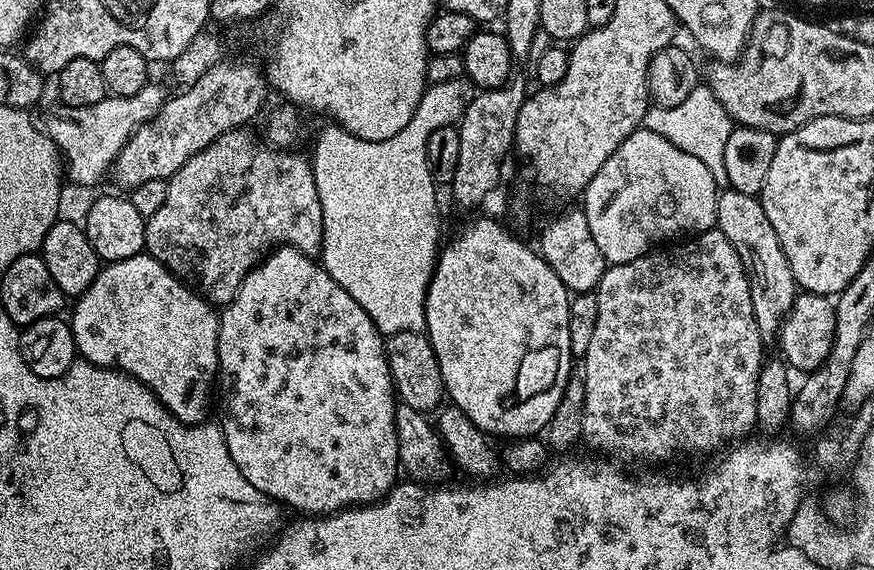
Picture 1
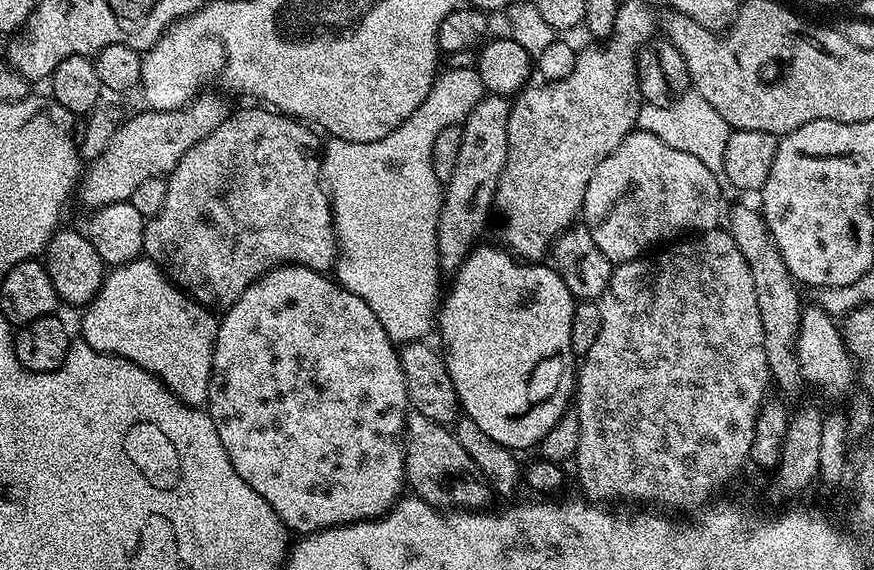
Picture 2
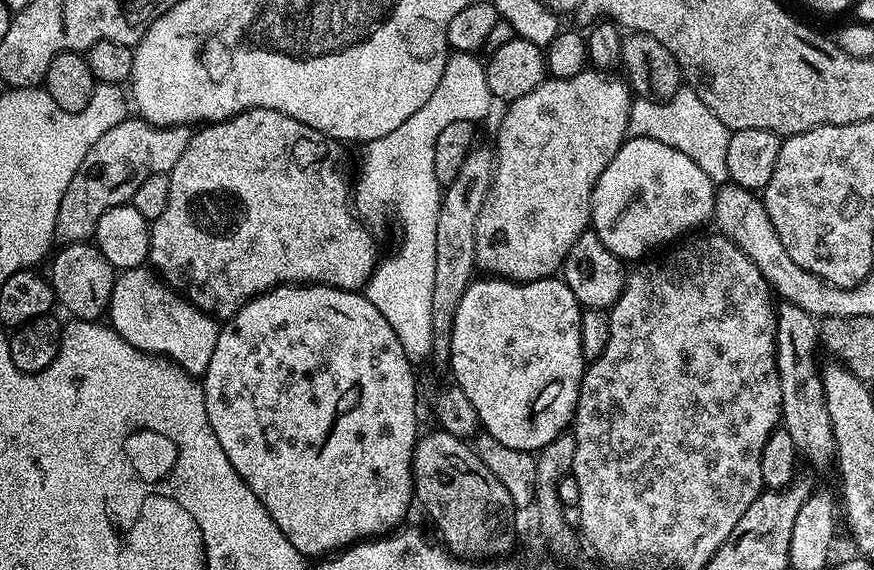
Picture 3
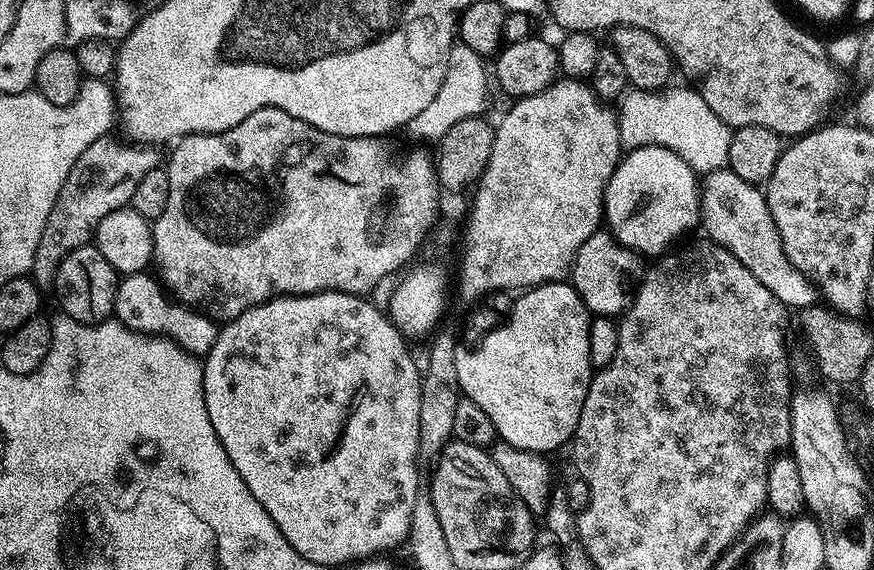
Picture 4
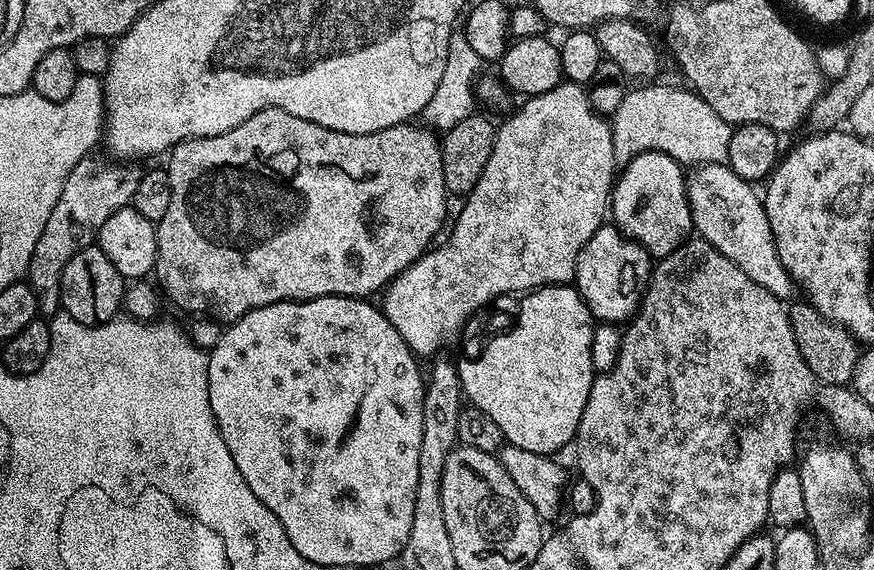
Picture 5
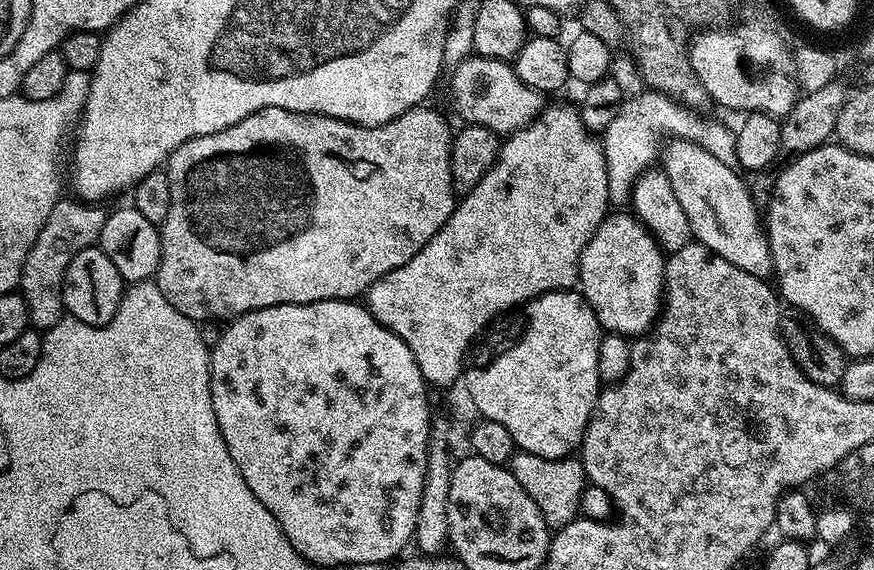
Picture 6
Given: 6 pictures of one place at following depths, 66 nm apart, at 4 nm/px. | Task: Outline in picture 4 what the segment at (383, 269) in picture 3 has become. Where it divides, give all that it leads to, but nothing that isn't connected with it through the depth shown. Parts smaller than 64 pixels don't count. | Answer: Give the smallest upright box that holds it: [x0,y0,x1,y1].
[406,42,490,142]

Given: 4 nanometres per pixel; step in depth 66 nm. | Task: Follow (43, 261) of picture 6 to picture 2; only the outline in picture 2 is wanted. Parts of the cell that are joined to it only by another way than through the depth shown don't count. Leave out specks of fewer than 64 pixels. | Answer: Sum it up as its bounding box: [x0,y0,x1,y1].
[78,90,230,210]

